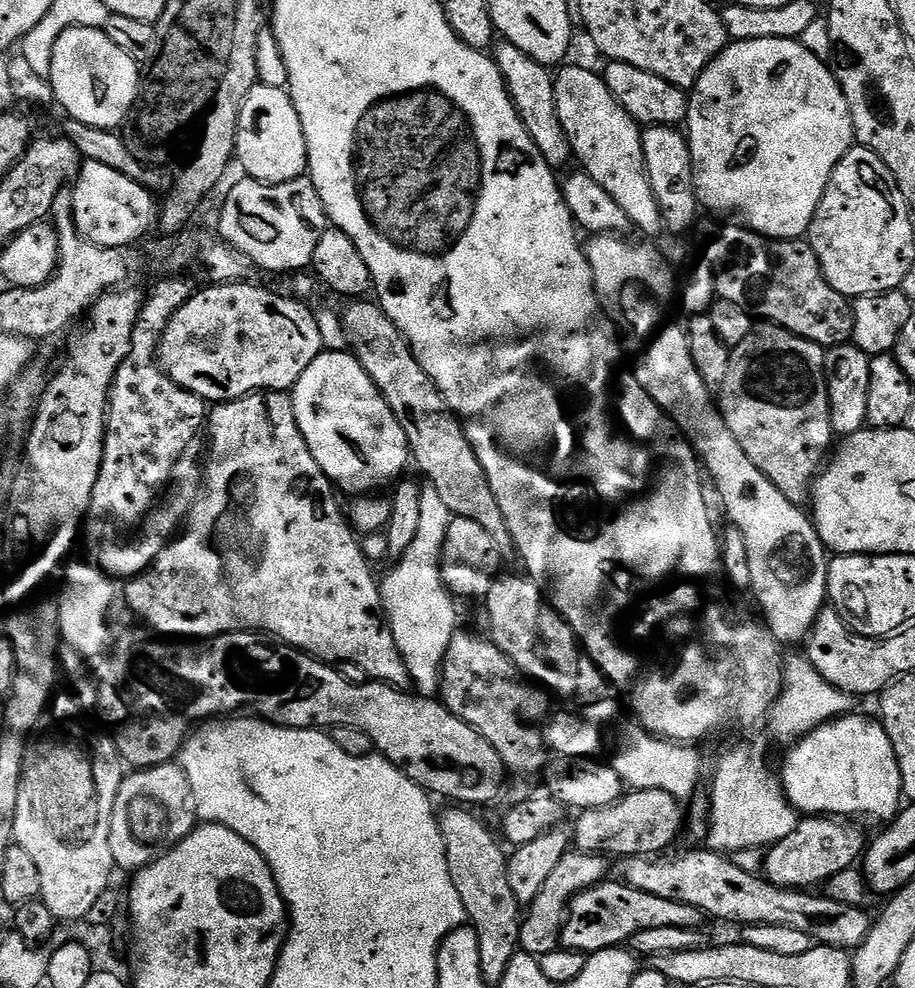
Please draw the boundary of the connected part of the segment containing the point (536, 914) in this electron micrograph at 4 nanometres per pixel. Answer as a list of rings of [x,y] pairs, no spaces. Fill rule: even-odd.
[[[569,850],[558,862],[558,867],[546,878],[546,886],[534,898],[532,904],[527,905],[520,922],[520,948],[537,958],[550,954],[560,944],[560,929],[564,927],[564,917],[568,914],[568,904],[580,892],[593,888],[596,884],[605,883],[610,872],[610,864],[603,855],[592,855],[577,850]]]

